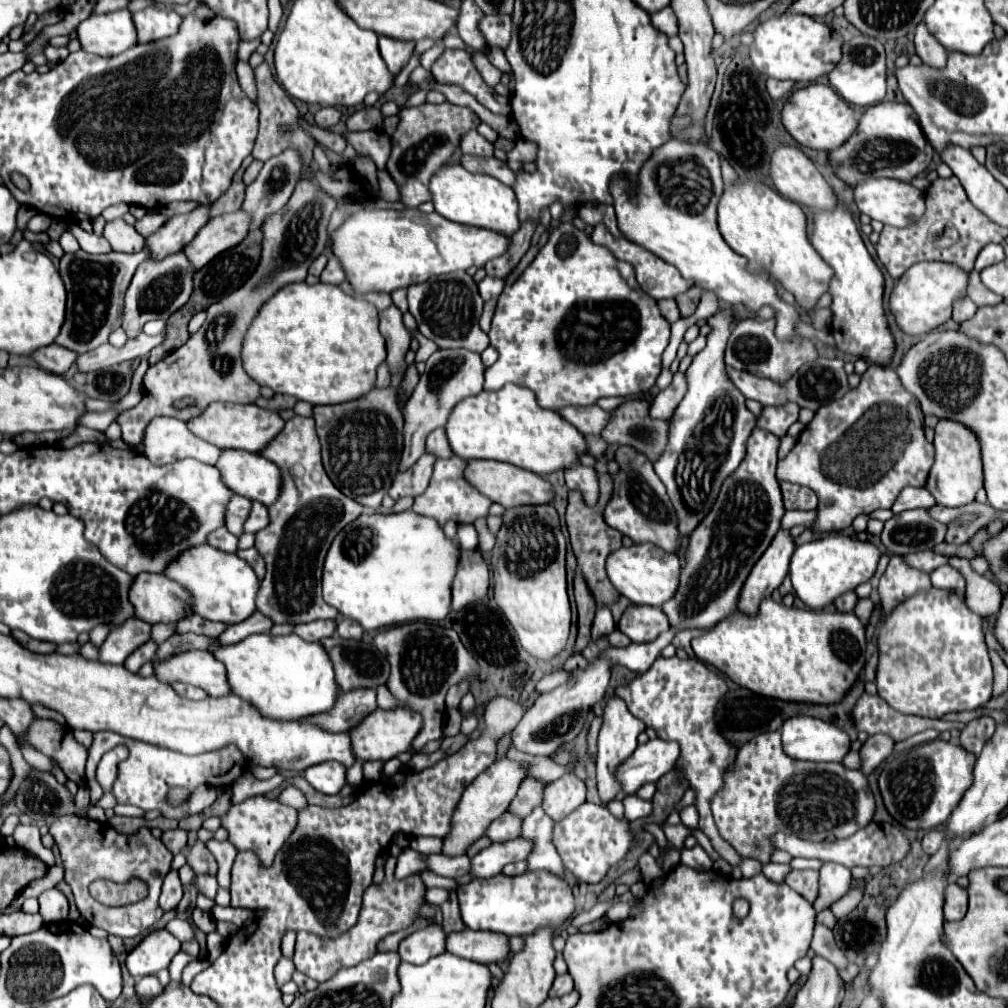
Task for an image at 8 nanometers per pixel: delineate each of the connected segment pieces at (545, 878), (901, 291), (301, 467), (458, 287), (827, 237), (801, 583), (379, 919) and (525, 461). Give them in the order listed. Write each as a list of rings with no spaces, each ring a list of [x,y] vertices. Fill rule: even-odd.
[[[528,870],[520,876],[496,874],[492,878],[476,878],[458,888],[462,920],[472,930],[490,930],[506,936],[528,936],[538,928],[558,928],[572,918],[574,894],[566,878],[548,870]]]
[[[918,262],[908,268],[890,296],[890,310],[898,326],[910,336],[922,336],[946,324],[952,316],[954,302],[966,298],[968,276],[970,274],[966,270],[948,262]]]
[[[292,418],[286,422],[284,430],[268,442],[266,448],[260,450],[260,456],[276,462],[276,466],[282,472],[282,488],[272,506],[268,506],[268,516],[270,524],[256,532],[256,542],[254,548],[262,554],[266,562],[266,578],[260,584],[258,598],[256,598],[256,608],[266,614],[268,618],[274,620],[274,624],[304,624],[312,620],[328,620],[336,618],[338,612],[330,604],[324,602],[322,598],[322,564],[326,558],[326,552],[334,540],[334,536],[350,522],[354,522],[362,512],[364,506],[358,502],[346,498],[328,478],[322,458],[320,458],[320,442],[314,430],[314,420],[312,418]]]
[[[450,272],[450,274],[440,274],[440,276],[434,276],[430,278],[428,282],[424,284],[418,284],[418,286],[410,286],[408,288],[408,304],[410,304],[410,312],[414,314],[416,322],[418,322],[418,330],[434,340],[438,344],[438,348],[468,348],[468,350],[474,350],[474,352],[482,352],[484,348],[488,348],[490,340],[488,340],[488,334],[480,330],[480,316],[482,316],[482,298],[478,294],[478,284],[474,282],[474,278],[468,274],[468,272]]]
[[[838,202],[836,210],[816,210],[814,214],[814,234],[810,236],[812,246],[834,268],[828,292],[832,294],[830,308],[834,312],[832,332],[836,346],[842,352],[864,358],[868,364],[886,368],[892,362],[896,342],[884,312],[884,276],[868,254],[858,226],[842,202]]]
[[[838,532],[824,534],[820,540],[806,542],[796,548],[790,562],[790,578],[796,596],[812,610],[822,610],[832,604],[844,592],[856,590],[856,586],[868,582],[880,560],[880,550],[872,542],[862,542]]]
[[[388,856],[384,862],[384,880],[382,884],[370,884],[364,892],[364,904],[360,910],[360,918],[358,924],[348,930],[346,934],[328,940],[328,938],[318,938],[312,934],[298,934],[296,940],[296,954],[294,954],[294,966],[298,972],[324,982],[328,978],[334,976],[334,972],[338,972],[344,966],[356,966],[362,960],[368,960],[370,956],[376,954],[376,944],[378,940],[382,940],[384,936],[398,932],[402,928],[408,928],[418,912],[420,902],[424,900],[424,892],[426,886],[420,878],[420,872],[404,878],[404,880],[396,880],[394,878],[394,868],[396,868],[397,858]]]
[[[506,384],[498,392],[482,390],[478,396],[462,400],[448,418],[446,434],[456,456],[490,458],[520,466],[538,476],[548,476],[556,470],[568,470],[580,462],[580,456],[588,452],[588,444],[568,420],[554,410],[538,406],[532,390]]]

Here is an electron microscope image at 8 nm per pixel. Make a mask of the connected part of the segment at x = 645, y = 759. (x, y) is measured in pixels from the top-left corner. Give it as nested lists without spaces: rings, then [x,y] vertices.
[[[648,740],[640,744],[634,754],[618,768],[618,780],[626,794],[636,792],[644,782],[658,782],[670,772],[680,756],[680,746],[668,740]]]

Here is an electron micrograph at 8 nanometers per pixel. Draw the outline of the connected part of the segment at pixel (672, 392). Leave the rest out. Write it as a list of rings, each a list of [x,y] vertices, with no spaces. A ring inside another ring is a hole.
[[[676,372],[674,374],[674,380],[672,384],[658,392],[658,396],[654,398],[652,406],[650,406],[650,414],[654,418],[662,418],[662,420],[668,420],[672,416],[672,412],[676,410],[676,406],[680,404],[680,400],[684,398],[688,390],[688,384],[686,384],[686,374],[684,372]]]

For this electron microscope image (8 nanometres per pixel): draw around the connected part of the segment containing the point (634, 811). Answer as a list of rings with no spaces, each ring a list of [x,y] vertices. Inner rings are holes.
[[[628,796],[622,800],[624,802],[624,812],[628,816],[628,820],[638,820],[638,818],[646,818],[652,812],[652,802],[644,802],[636,796]]]

